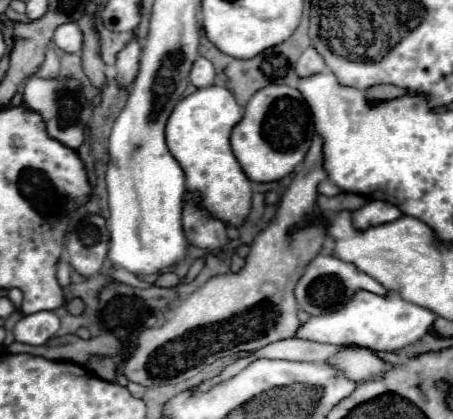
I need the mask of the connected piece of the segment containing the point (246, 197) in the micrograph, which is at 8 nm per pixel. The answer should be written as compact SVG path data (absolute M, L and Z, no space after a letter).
M214 69L214 85L196 89L178 101L166 123L166 145L186 173L186 189L202 193L202 205L206 205L218 221L226 221L228 227L236 229L244 225L252 207L252 183L230 149L230 133L240 119L242 107L226 87L216 85Z

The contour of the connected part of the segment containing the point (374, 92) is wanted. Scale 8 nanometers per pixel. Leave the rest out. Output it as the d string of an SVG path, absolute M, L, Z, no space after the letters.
M376 85L376 87L368 89L368 97L370 99L378 99L378 101L394 99L394 97L400 97L400 95L406 95L406 91L394 87L394 85Z

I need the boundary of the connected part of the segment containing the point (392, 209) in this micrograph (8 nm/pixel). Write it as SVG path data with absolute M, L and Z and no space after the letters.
M368 201L362 209L354 211L354 225L358 229L366 229L370 225L382 225L382 223L390 223L398 217L402 217L402 213L398 213L396 205L390 205L388 201Z

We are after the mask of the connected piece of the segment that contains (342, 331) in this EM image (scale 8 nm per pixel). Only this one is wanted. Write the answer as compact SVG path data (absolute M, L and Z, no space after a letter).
M358 291L354 299L350 299L350 303L346 303L342 309L320 317L310 317L306 323L298 327L296 337L318 343L334 343L334 345L356 343L378 351L396 351L410 343L416 343L416 339L424 337L432 329L432 325L434 325L434 313L430 309L406 303L396 293L380 297L368 291Z

